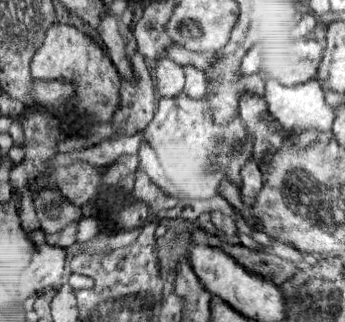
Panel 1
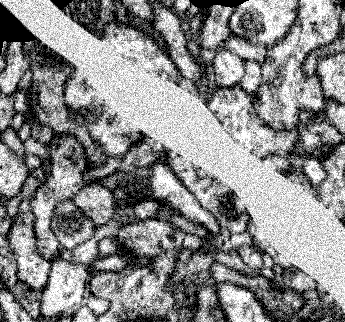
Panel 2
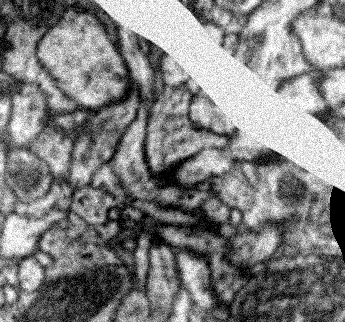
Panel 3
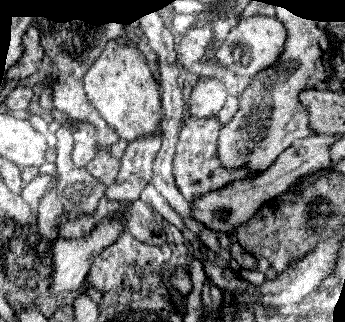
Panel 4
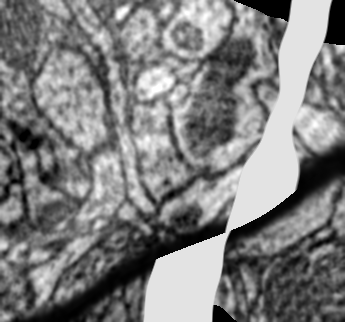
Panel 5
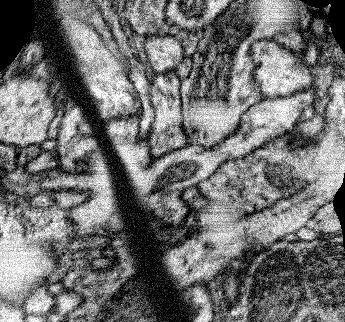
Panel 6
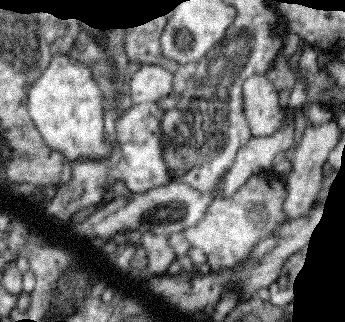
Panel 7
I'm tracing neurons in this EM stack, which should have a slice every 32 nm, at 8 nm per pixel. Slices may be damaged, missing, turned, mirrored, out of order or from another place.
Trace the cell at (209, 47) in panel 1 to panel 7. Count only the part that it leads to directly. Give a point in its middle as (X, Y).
(198, 24)

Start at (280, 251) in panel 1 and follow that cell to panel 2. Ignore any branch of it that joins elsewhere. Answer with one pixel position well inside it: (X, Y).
(302, 281)

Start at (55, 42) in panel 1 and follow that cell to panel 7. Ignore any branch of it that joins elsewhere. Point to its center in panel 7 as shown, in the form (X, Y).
(64, 102)

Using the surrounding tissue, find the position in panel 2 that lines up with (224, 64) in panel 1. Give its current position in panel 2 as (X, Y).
(283, 64)

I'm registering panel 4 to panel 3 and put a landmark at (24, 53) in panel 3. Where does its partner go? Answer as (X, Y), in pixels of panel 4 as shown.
(71, 88)

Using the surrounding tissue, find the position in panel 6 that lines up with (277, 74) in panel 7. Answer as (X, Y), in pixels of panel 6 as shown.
(286, 39)

